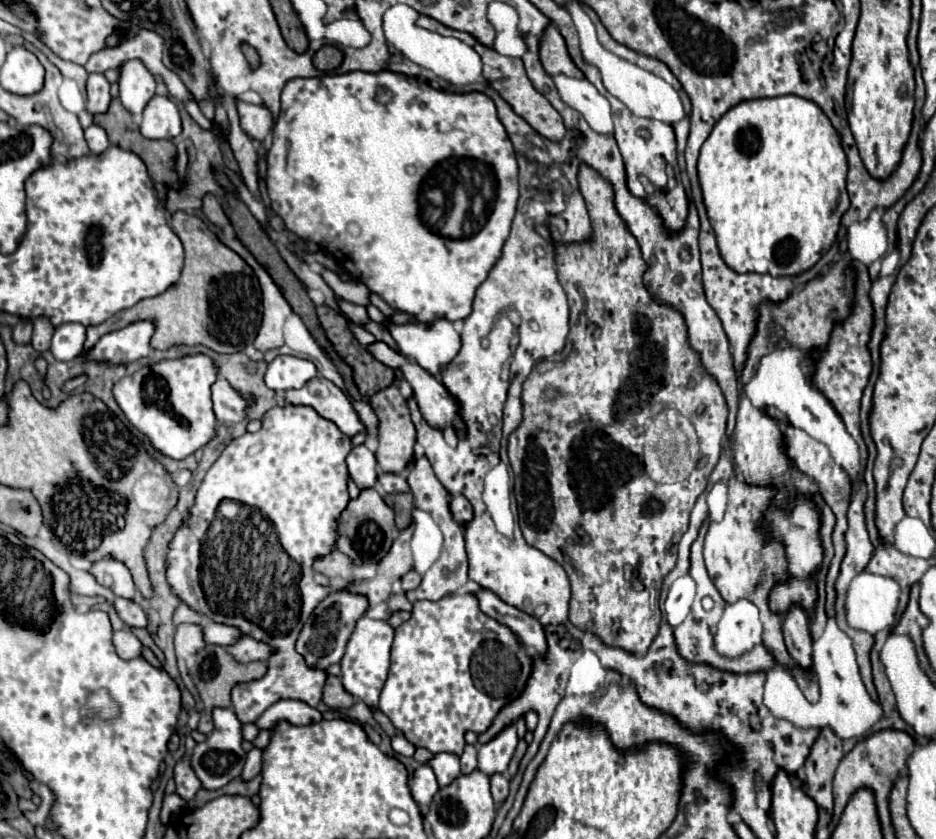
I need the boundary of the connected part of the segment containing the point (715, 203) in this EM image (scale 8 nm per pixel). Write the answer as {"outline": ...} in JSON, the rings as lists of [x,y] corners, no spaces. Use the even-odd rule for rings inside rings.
{"outline":[[[782,95],[782,97],[764,97],[764,99],[750,99],[734,105],[728,109],[712,127],[708,139],[704,141],[698,157],[698,177],[700,177],[700,187],[704,193],[704,205],[710,217],[710,225],[716,233],[718,249],[720,255],[724,257],[724,263],[730,269],[736,269],[738,273],[768,273],[772,277],[782,277],[782,275],[798,275],[802,271],[808,271],[834,243],[840,219],[850,207],[850,199],[846,193],[846,175],[848,175],[848,159],[842,149],[842,141],[838,131],[832,127],[828,121],[826,113],[808,99],[802,99],[798,95]]]}

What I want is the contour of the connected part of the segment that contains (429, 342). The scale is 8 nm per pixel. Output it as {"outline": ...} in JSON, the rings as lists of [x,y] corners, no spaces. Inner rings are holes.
{"outline":[[[367,305],[366,310],[373,321],[384,324],[390,329],[390,333],[394,335],[394,341],[396,341],[396,345],[400,349],[400,353],[408,353],[410,359],[414,359],[418,365],[422,365],[432,375],[438,375],[446,367],[446,363],[450,363],[456,357],[456,353],[460,349],[460,335],[452,327],[452,323],[446,321],[446,319],[436,319],[432,323],[406,323],[406,325],[396,325],[389,323],[382,312],[374,305]]]}

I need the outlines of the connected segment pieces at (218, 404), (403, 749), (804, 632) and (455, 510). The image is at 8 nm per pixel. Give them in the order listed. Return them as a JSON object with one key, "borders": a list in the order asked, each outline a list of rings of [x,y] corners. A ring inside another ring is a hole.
{"borders":[[[[218,377],[212,385],[212,403],[214,403],[214,415],[220,423],[238,423],[244,419],[244,407],[252,399],[240,397],[226,379]]],[[[396,735],[396,737],[392,737],[392,749],[398,753],[398,755],[404,755],[404,757],[412,757],[414,755],[414,745],[406,739],[406,737],[402,737],[402,735]]],[[[790,609],[784,617],[784,641],[790,657],[802,669],[812,669],[812,637],[808,631],[808,617],[802,609]]],[[[452,495],[450,497],[450,509],[452,509],[452,517],[458,523],[466,523],[472,519],[472,505],[468,503],[468,499],[464,495]]]]}

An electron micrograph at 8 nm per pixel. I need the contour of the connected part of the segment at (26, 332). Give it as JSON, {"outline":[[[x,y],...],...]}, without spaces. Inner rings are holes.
{"outline":[[[22,319],[22,321],[14,327],[12,337],[14,337],[16,343],[28,344],[32,337],[32,321],[30,321],[30,319]]]}

